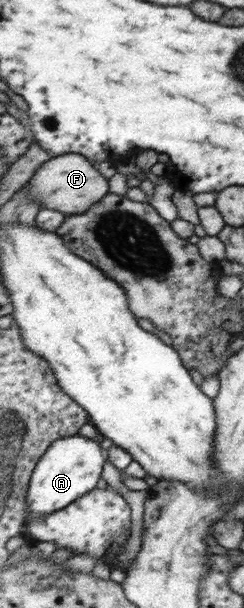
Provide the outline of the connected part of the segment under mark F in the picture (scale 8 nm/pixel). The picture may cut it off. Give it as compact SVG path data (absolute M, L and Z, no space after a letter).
M77 153L54 156L37 170L28 185L28 199L32 203L67 215L82 215L88 212L110 193L108 179L98 171L97 165L85 155Z

